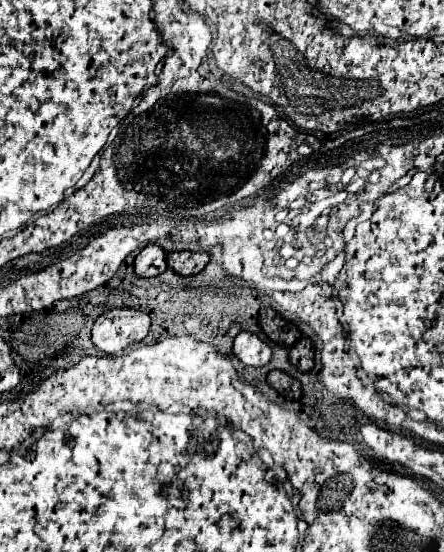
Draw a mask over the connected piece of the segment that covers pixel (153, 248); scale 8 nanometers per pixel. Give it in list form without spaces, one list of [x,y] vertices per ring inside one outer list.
[[[147,244],[135,258],[135,272],[139,276],[157,276],[167,270],[165,250],[159,244]]]

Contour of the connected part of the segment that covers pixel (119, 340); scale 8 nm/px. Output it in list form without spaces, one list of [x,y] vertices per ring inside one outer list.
[[[115,308],[103,312],[93,324],[93,344],[105,354],[117,354],[127,346],[141,342],[149,332],[149,316],[141,310]]]

